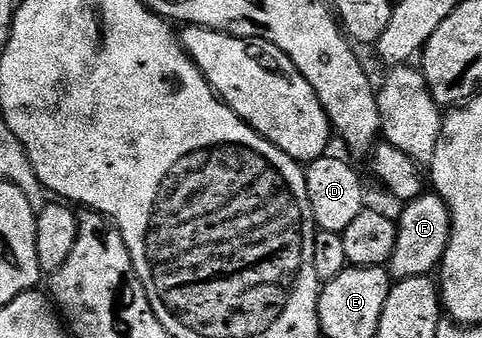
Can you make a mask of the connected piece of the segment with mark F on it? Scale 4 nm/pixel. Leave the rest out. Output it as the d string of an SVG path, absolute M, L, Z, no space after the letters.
M423 192L416 199L407 201L403 208L396 222L396 246L388 261L388 271L397 281L433 273L432 270L435 271L442 263L451 236L450 210L438 193Z

